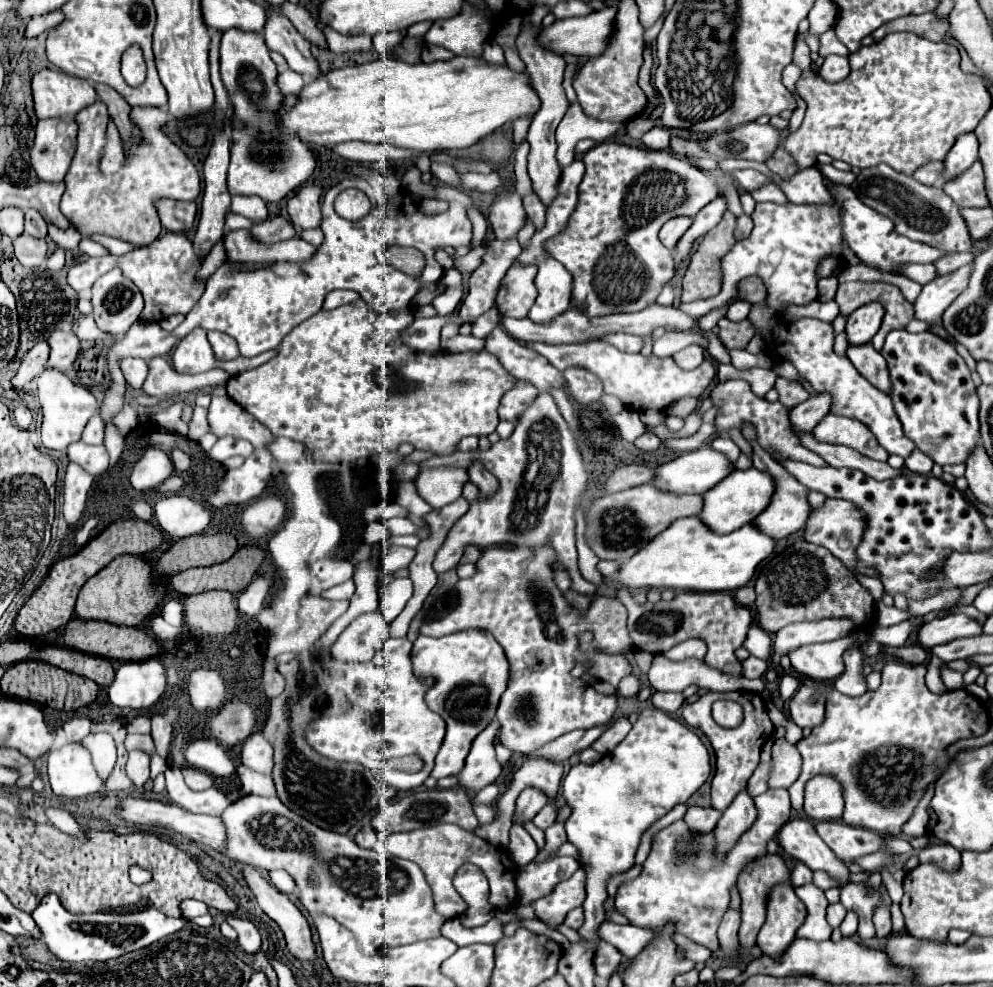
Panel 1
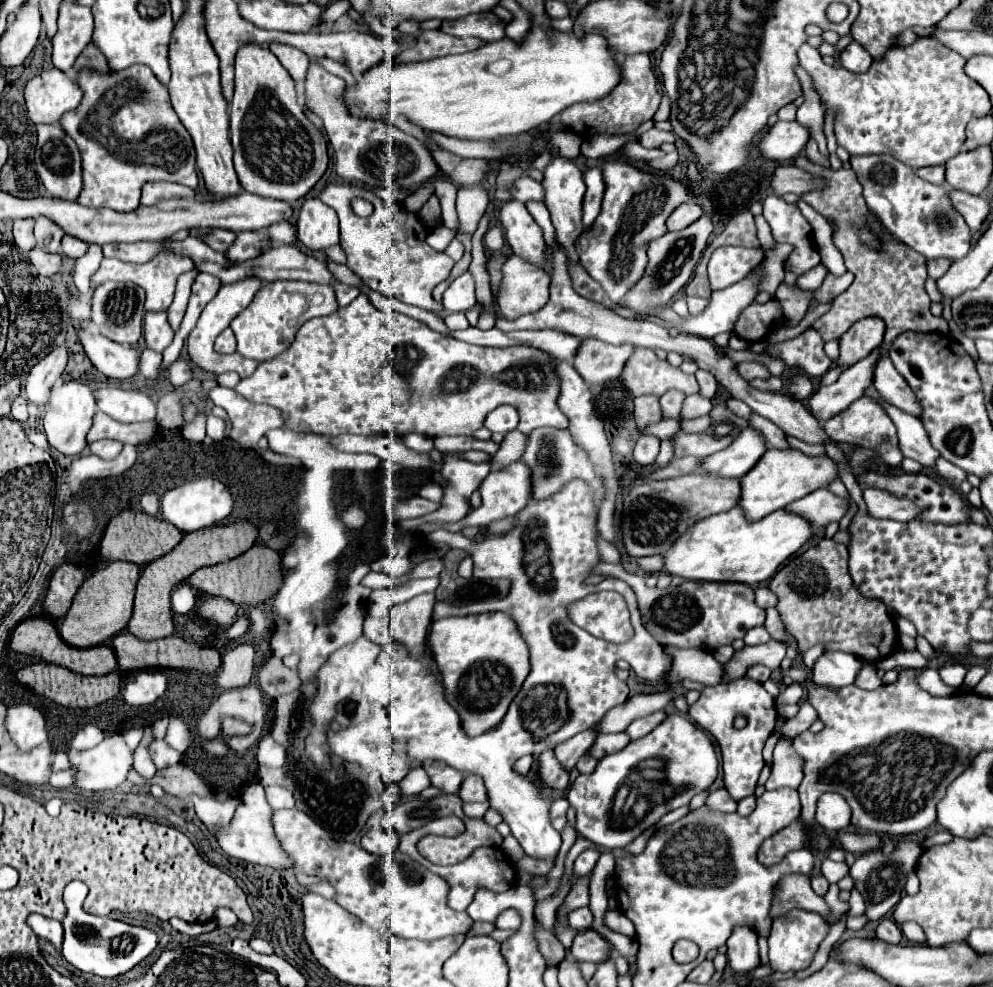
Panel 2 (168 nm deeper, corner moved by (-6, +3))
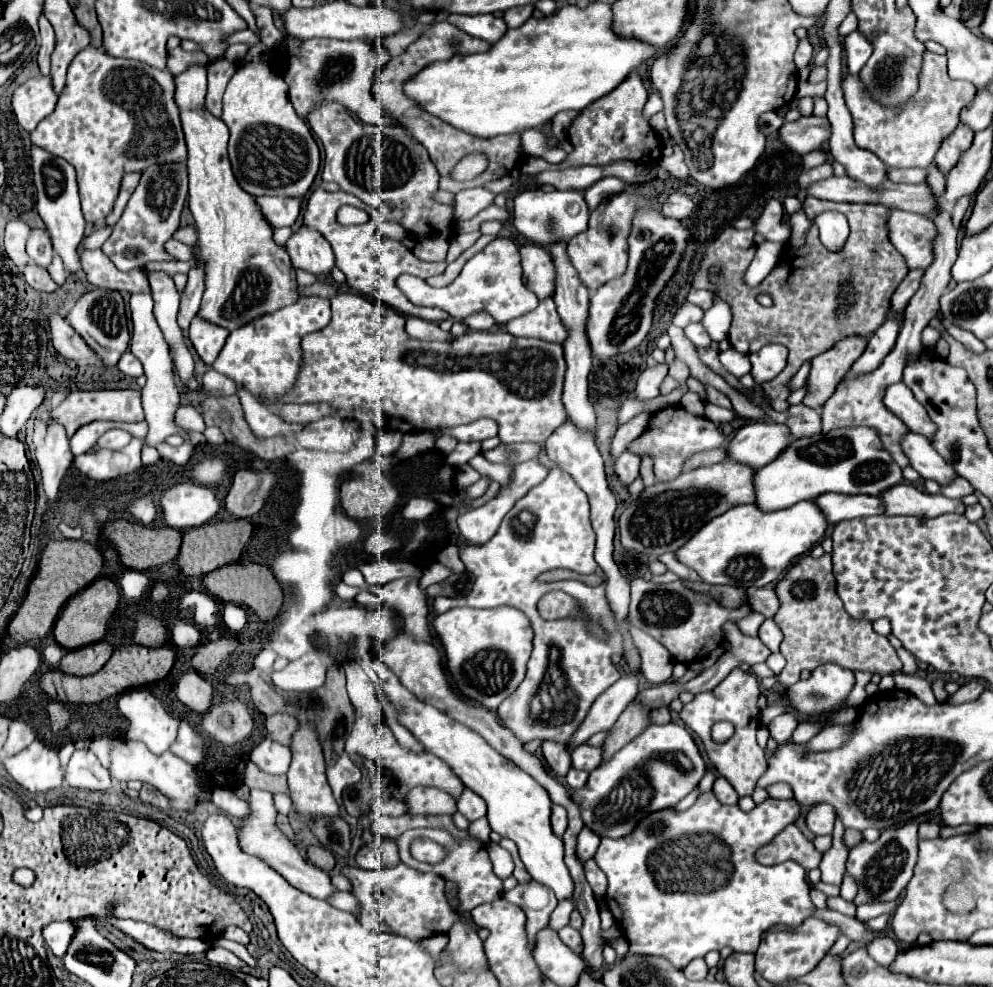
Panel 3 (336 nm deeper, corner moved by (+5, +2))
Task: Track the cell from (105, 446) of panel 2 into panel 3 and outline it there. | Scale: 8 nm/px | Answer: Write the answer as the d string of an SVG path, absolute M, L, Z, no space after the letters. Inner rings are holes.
M108 430L100 440L98 440L98 446L100 448L110 448L110 450L118 450L118 448L124 448L128 442L132 440L132 436L124 430Z

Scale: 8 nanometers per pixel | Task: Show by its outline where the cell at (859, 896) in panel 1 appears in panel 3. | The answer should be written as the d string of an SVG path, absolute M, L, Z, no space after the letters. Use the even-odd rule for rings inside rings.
M906 822L898 828L886 828L876 842L862 842L850 850L846 870L852 872L858 884L854 904L864 902L886 902L896 900L912 878L912 868L918 860L918 822Z

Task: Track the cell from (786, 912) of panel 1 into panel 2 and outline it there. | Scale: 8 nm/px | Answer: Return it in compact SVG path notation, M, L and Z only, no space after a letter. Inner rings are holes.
M789 911L787 915L773 921L769 933L769 965L773 971L801 971L807 969L813 961L813 955L819 943L825 939L829 925L819 915L811 915L809 911Z

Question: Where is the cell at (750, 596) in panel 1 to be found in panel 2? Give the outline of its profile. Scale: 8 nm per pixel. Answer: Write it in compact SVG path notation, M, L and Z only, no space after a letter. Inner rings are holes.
M757 587L757 589L755 589L755 603L757 603L761 609L773 607L773 605L777 603L777 595L771 593L767 587Z

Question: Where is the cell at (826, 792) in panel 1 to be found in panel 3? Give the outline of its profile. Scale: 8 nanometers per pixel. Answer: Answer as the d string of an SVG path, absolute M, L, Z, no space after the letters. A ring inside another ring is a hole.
M814 804L806 812L806 826L814 836L832 834L834 820L836 820L836 814L834 814L834 808L830 804Z

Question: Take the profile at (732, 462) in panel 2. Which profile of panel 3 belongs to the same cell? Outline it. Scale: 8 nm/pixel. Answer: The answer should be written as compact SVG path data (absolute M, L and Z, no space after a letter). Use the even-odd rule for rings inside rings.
M748 422L728 444L728 456L736 462L762 468L764 464L776 460L776 456L780 456L792 440L792 432L784 424Z

